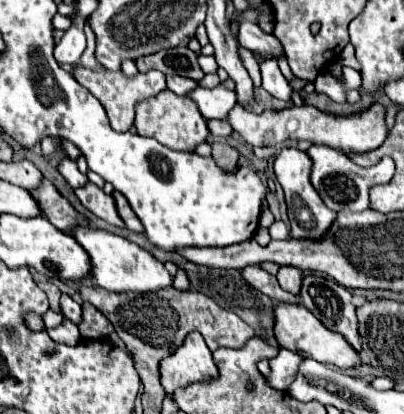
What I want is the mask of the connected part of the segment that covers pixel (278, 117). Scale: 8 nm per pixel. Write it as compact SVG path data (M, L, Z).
M373 102L367 110L359 114L327 114L317 110L315 106L293 106L283 110L265 110L263 114L253 114L247 108L235 104L231 114L227 114L227 122L231 128L243 136L243 140L249 146L273 146L283 140L309 140L313 144L327 144L337 150L349 150L349 152L369 152L383 144L387 138L387 126L385 126L385 108L381 102Z

